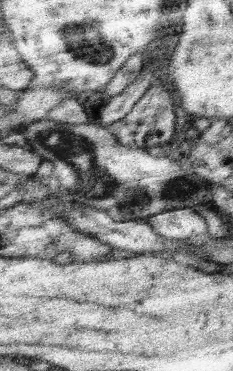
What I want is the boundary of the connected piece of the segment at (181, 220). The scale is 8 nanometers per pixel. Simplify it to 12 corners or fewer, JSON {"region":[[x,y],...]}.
{"region":[[196,208],[156,213],[147,221],[172,240],[208,237]]}

